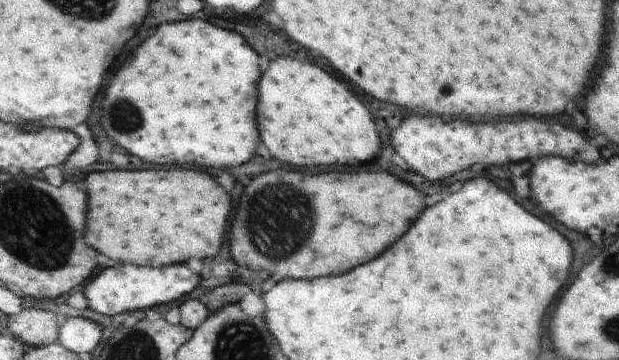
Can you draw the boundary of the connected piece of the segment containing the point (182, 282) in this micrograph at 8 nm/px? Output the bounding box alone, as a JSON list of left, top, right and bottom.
[84,265,200,317]

